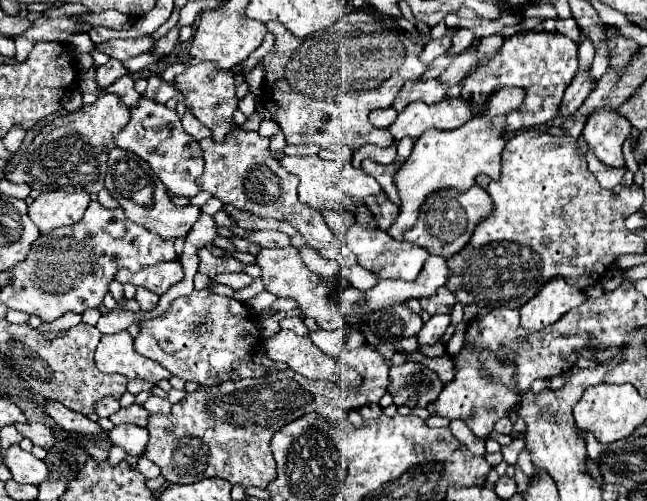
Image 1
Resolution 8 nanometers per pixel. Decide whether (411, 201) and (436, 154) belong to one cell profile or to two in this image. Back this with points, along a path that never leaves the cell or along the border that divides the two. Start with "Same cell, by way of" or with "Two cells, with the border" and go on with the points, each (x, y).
Same cell, by way of (430, 178)

